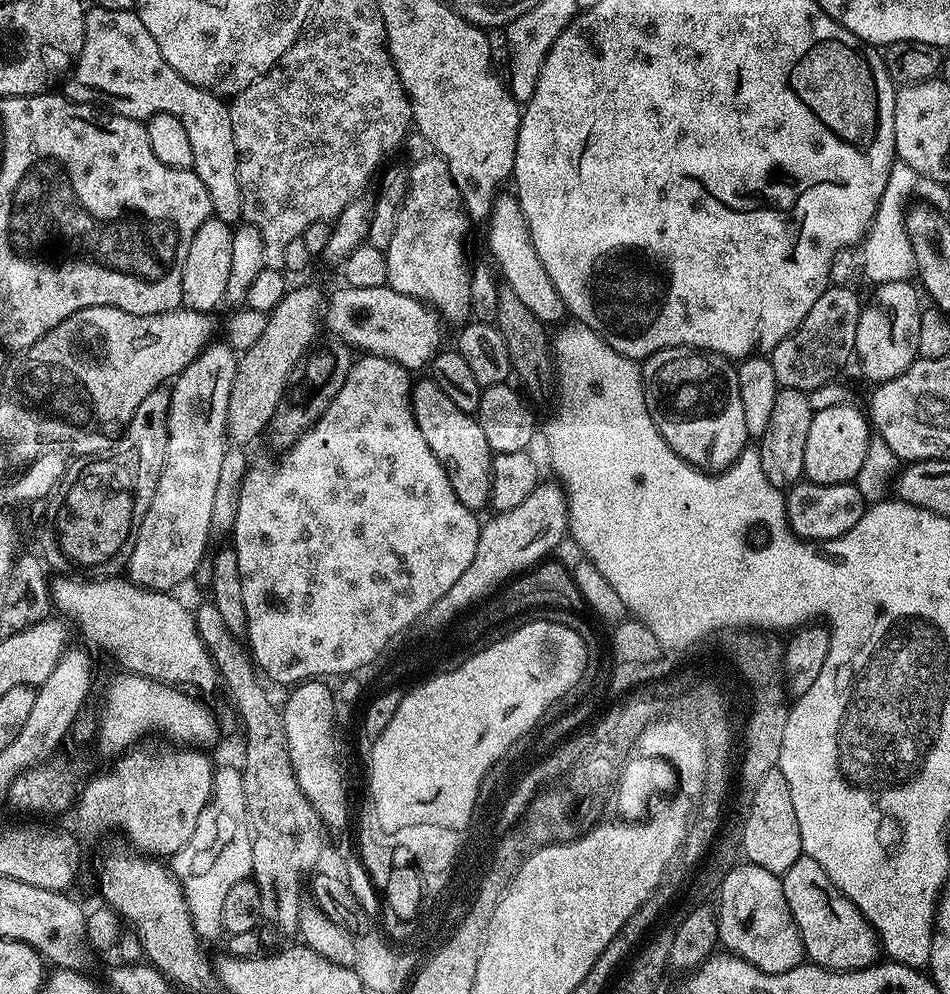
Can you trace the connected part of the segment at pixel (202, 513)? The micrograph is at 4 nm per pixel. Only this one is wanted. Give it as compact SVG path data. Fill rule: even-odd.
M220 342L216 346L214 344L205 348L194 362L190 362L190 366L186 366L186 370L182 370L171 385L166 462L162 466L156 493L154 498L150 498L150 506L142 518L142 526L136 535L136 545L126 565L127 579L149 592L176 590L183 580L188 580L191 576L193 579L205 563L204 551L208 548L208 536L213 533L210 526L210 509L226 451L230 386L234 386L237 359L237 353L233 352L227 343Z

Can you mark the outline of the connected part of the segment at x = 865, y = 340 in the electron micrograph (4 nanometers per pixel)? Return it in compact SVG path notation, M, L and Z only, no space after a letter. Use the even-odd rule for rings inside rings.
M899 280L877 284L871 290L872 297L863 301L858 318L858 338L855 359L871 382L883 382L898 378L918 358L918 322L922 311L921 293L916 293L915 283Z

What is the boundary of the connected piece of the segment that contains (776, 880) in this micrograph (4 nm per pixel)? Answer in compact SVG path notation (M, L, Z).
M740 862L733 866L720 879L718 897L720 904L716 908L718 922L719 943L724 944L729 953L742 957L746 962L758 966L765 974L782 974L786 970L794 970L799 964L805 963L804 943L802 934L794 922L794 914L790 910L790 902L786 902L784 881L779 875L770 870L762 870L762 866L754 866L747 862Z

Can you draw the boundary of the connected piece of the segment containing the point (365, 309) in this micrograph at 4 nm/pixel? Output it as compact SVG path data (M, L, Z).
M340 286L329 300L327 297L322 320L328 323L329 330L336 335L333 337L347 344L349 349L361 348L359 351L369 356L397 360L409 370L420 368L423 364L425 367L441 347L441 321L437 313L423 300L398 294L387 286L370 286L370 290Z

